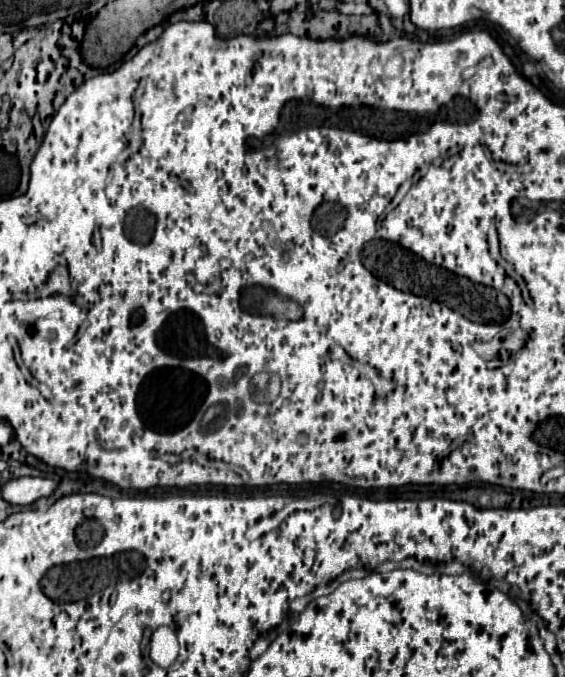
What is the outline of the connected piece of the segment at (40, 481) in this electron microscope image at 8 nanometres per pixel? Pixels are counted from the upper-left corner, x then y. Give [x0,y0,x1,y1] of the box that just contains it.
[1,477,57,505]

